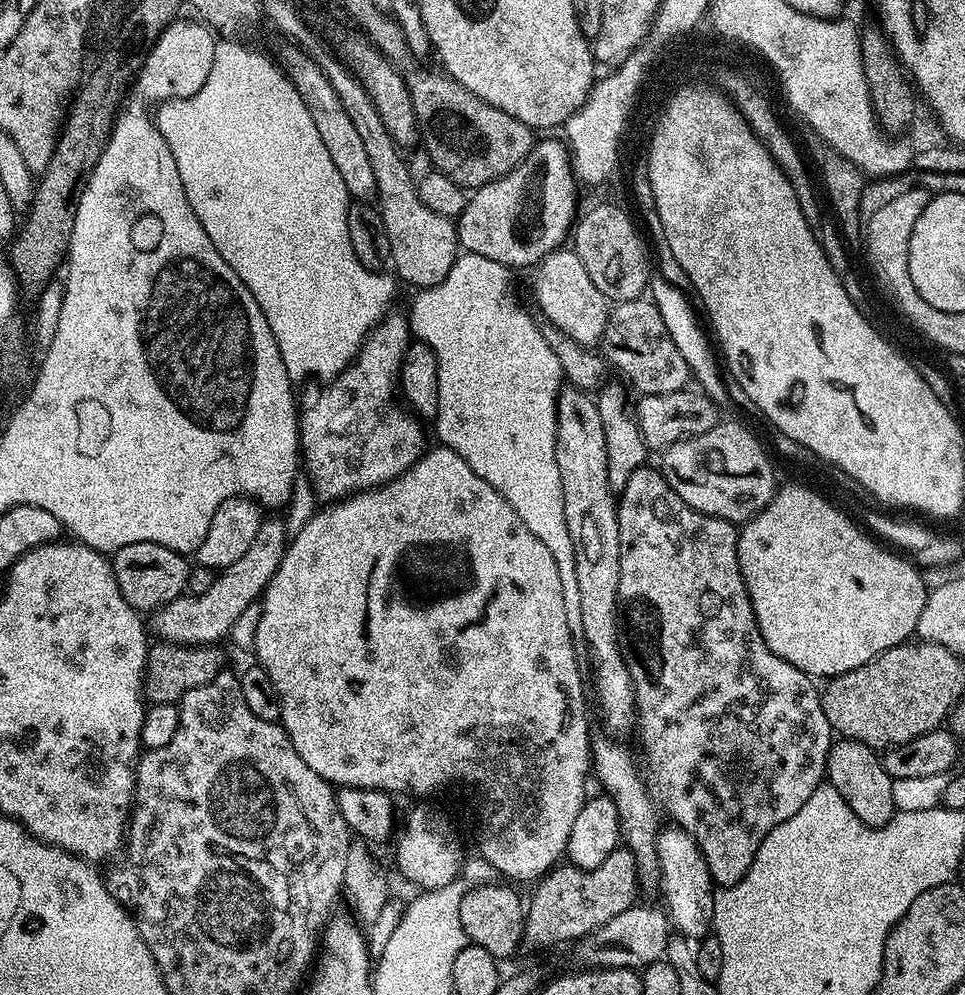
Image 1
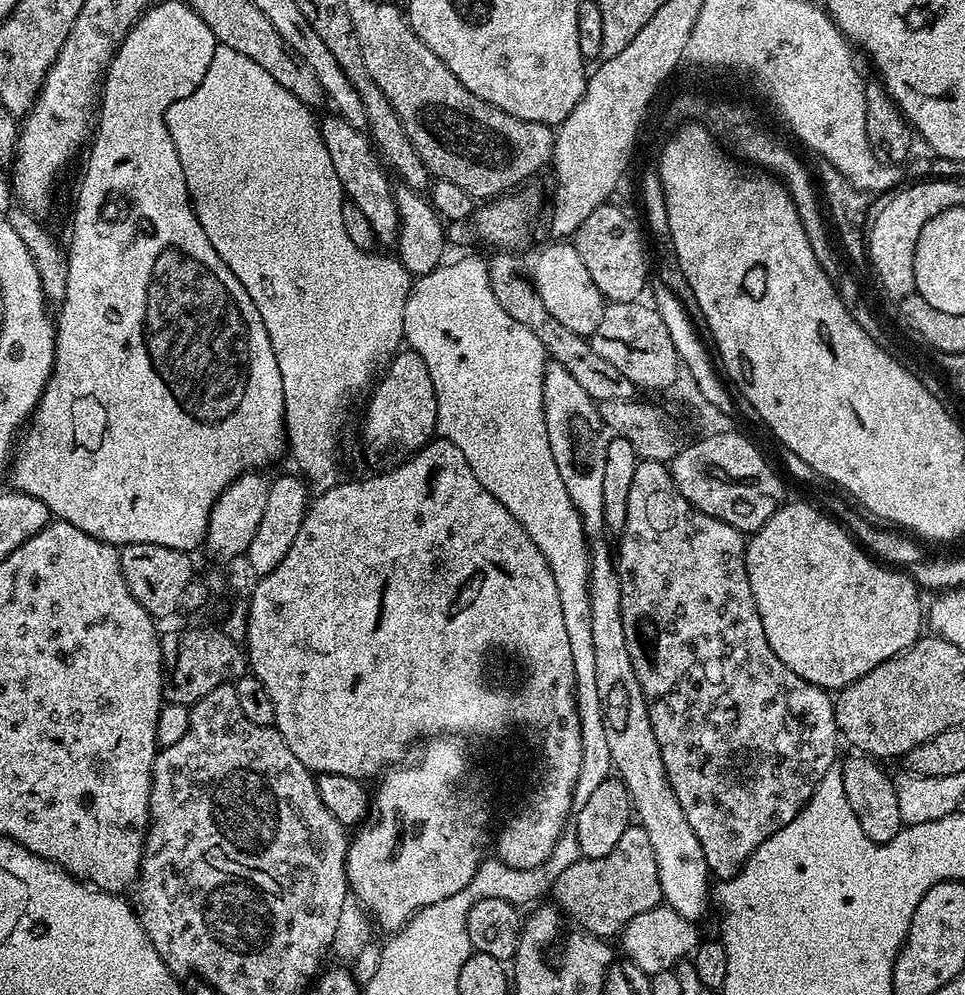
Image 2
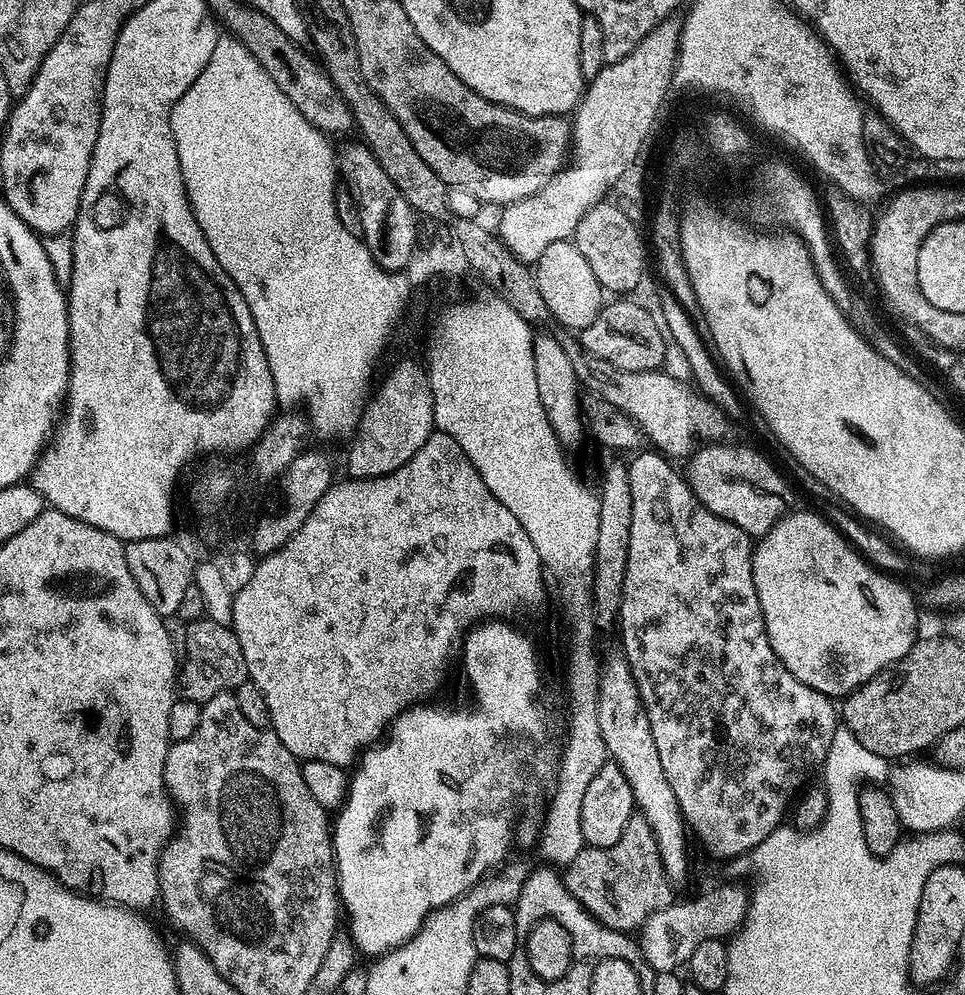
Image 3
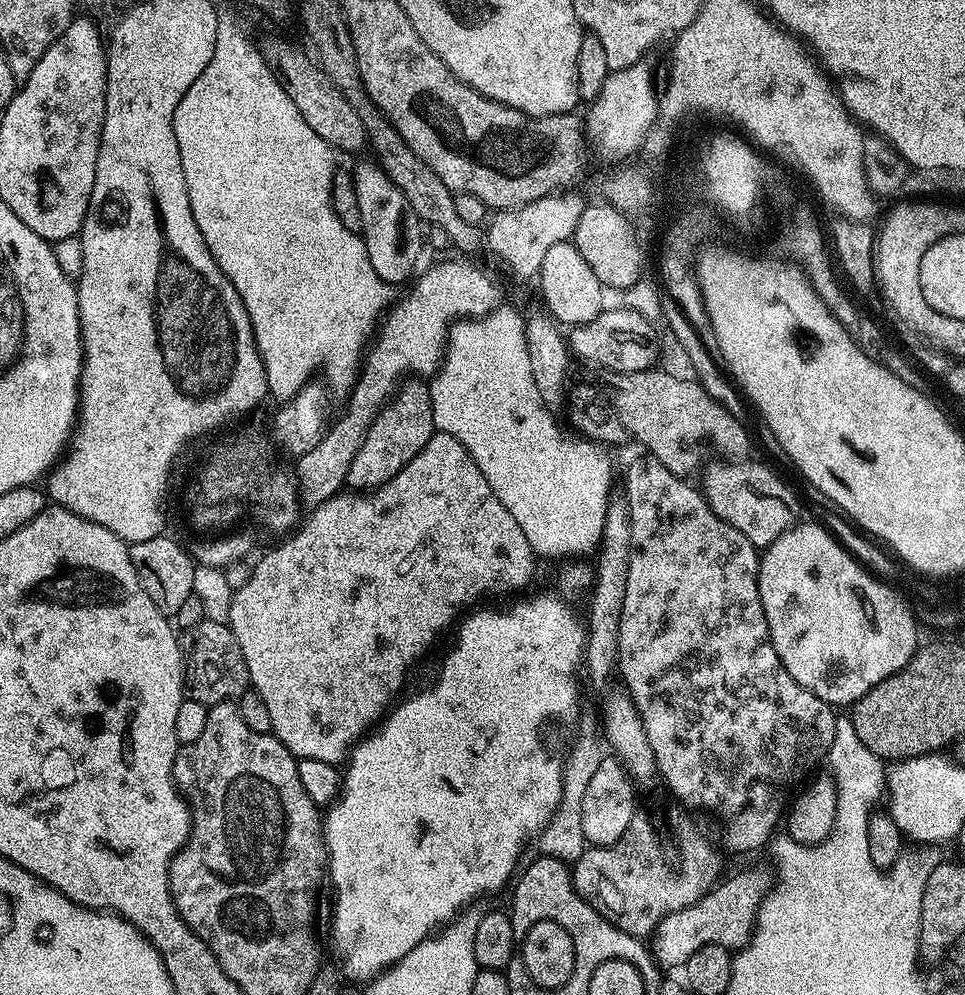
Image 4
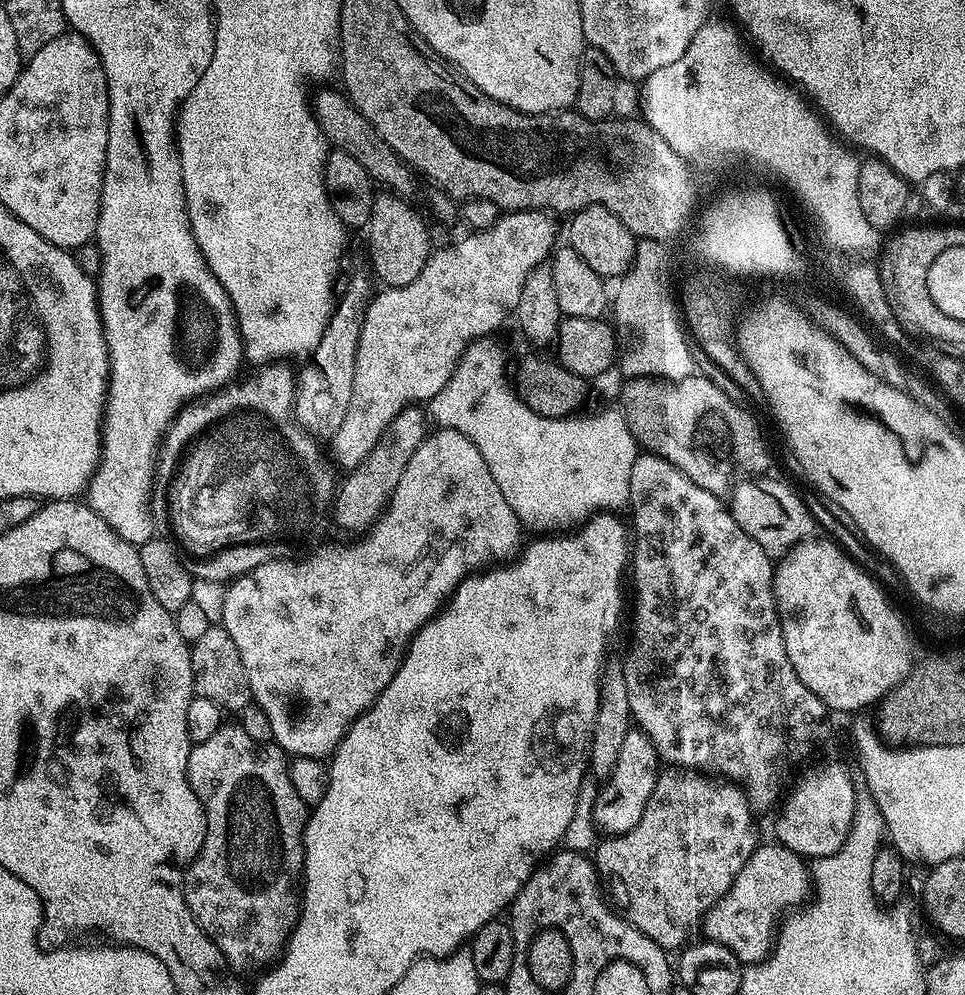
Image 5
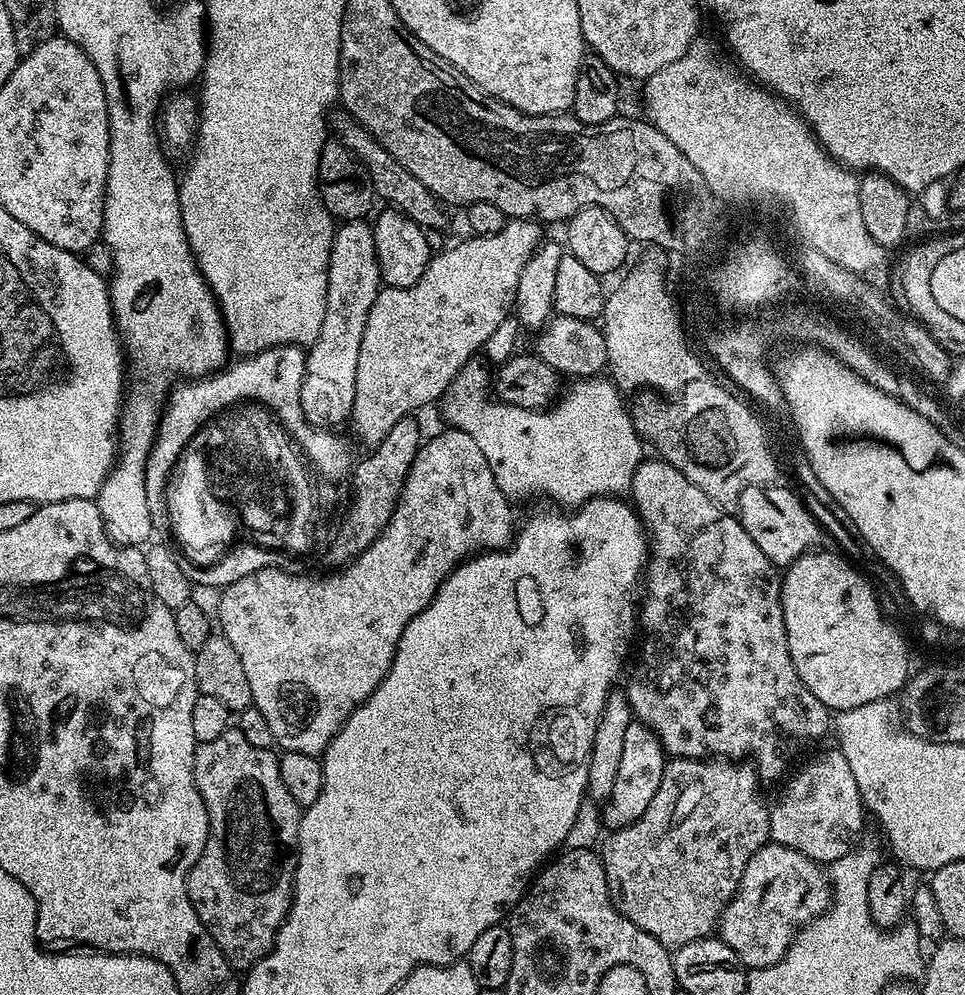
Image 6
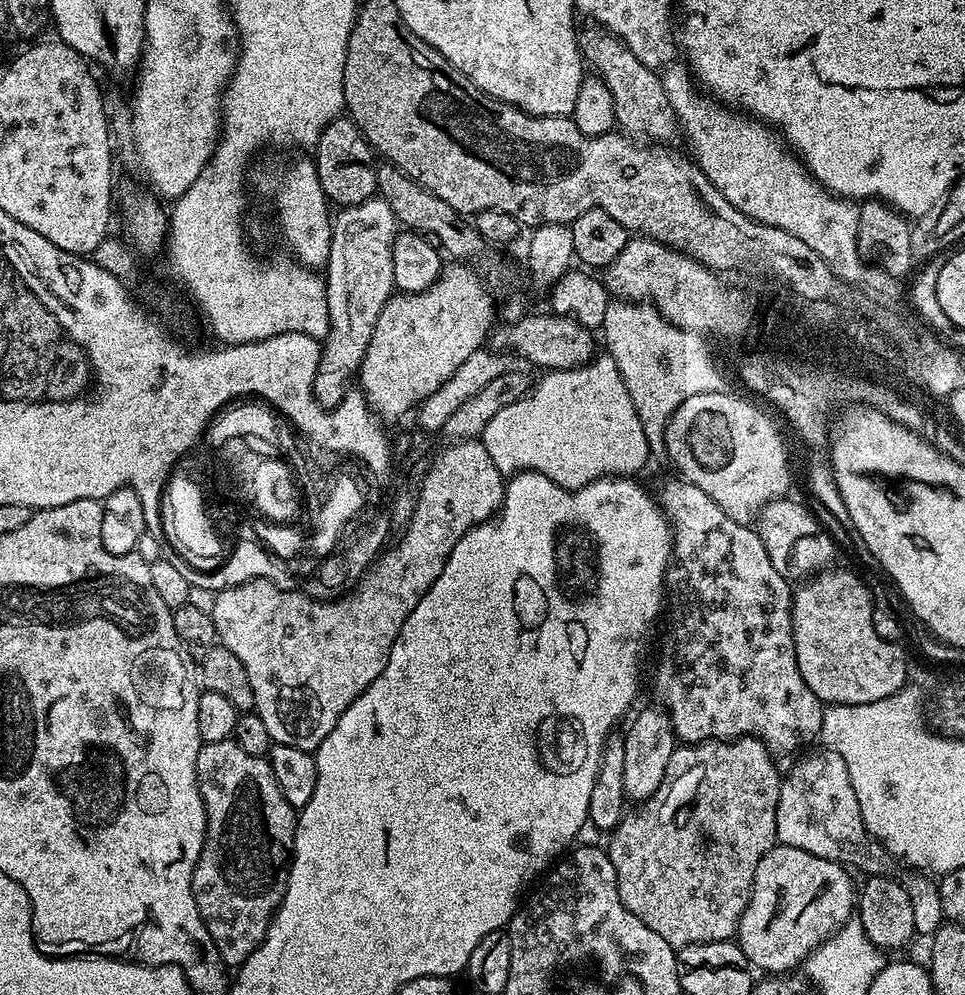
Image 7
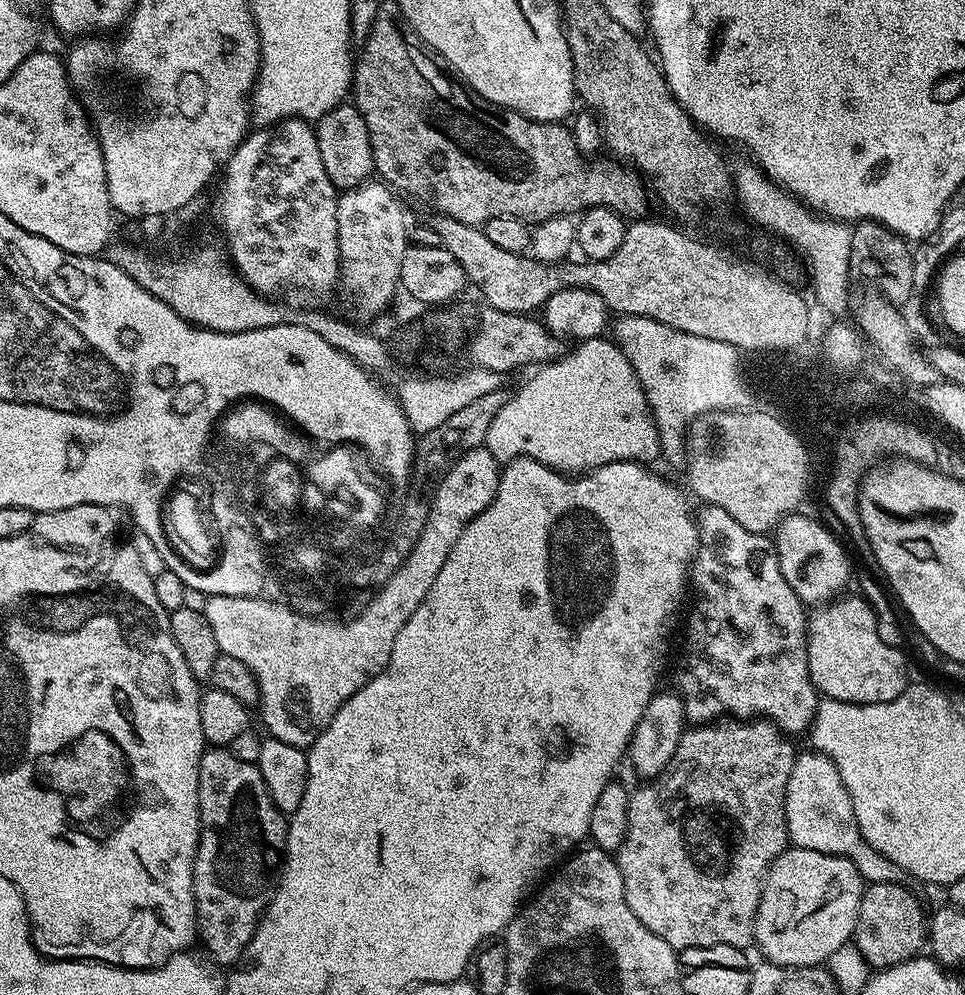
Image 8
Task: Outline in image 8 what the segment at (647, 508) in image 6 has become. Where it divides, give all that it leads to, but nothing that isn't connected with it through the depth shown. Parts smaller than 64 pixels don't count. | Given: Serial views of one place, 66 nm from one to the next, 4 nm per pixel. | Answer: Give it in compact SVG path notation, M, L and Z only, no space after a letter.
M704 504L698 512L698 527L700 529L700 545L696 548L696 554L692 557L690 569L690 588L696 591L696 601L692 604L692 613L688 616L688 625L684 628L684 645L680 648L680 661L676 664L675 691L679 692L684 703L685 721L697 724L711 724L713 720L728 718L763 718L771 720L780 727L781 732L807 733L812 727L812 720L816 716L818 693L812 685L810 678L810 666L808 665L808 618L806 606L794 594L790 582L782 578L782 566L778 566L778 554L775 543L765 533L746 530L726 510L722 510L713 504Z

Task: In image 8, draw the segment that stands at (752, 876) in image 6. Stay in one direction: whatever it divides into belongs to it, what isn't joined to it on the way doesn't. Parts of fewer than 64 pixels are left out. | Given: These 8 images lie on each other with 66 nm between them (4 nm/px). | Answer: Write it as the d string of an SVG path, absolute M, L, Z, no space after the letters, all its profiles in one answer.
M789 846L785 848L784 853L774 861L768 868L768 877L764 880L764 889L762 890L762 898L758 902L758 914L754 922L754 944L760 947L760 952L765 961L778 966L794 966L795 968L814 968L823 965L834 953L840 948L845 947L853 939L856 931L856 923L858 922L858 910L862 906L862 894L866 883L860 876L859 870L854 862L845 856L835 856L834 854L819 853L815 850L808 850Z

